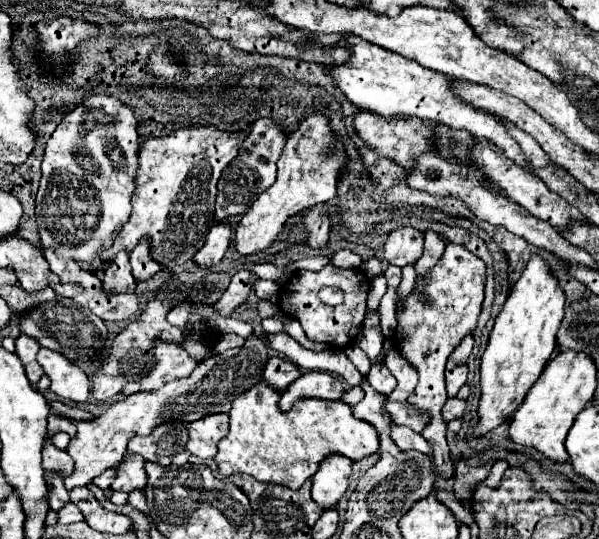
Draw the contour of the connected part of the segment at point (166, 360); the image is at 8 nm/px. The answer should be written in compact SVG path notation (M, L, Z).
M157 342L155 346L155 358L157 364L151 370L151 374L139 382L129 382L121 388L121 394L131 396L135 392L143 392L143 390L155 390L165 382L171 382L173 378L179 376L187 376L197 362L177 344L167 344L167 342Z

